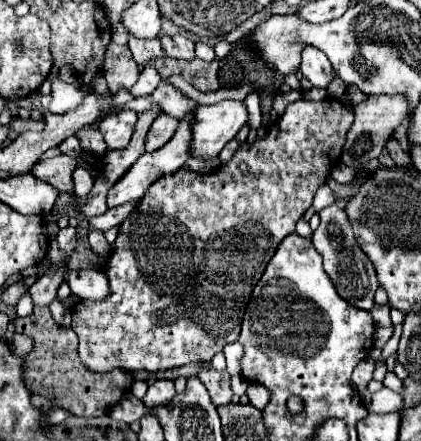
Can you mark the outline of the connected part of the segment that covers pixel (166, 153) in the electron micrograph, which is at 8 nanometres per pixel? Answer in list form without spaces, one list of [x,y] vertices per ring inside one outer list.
[[[189,111],[181,121],[179,121],[179,127],[175,131],[175,137],[163,145],[161,149],[153,151],[153,153],[143,153],[139,157],[139,161],[135,165],[131,165],[129,173],[125,173],[113,187],[111,191],[107,193],[107,207],[113,209],[113,207],[119,207],[123,203],[129,203],[129,201],[139,201],[151,183],[155,183],[155,179],[163,177],[165,173],[173,173],[177,169],[181,169],[185,165],[185,161],[189,159],[189,149],[191,149],[191,123],[193,123],[193,117],[195,117],[195,111]]]

